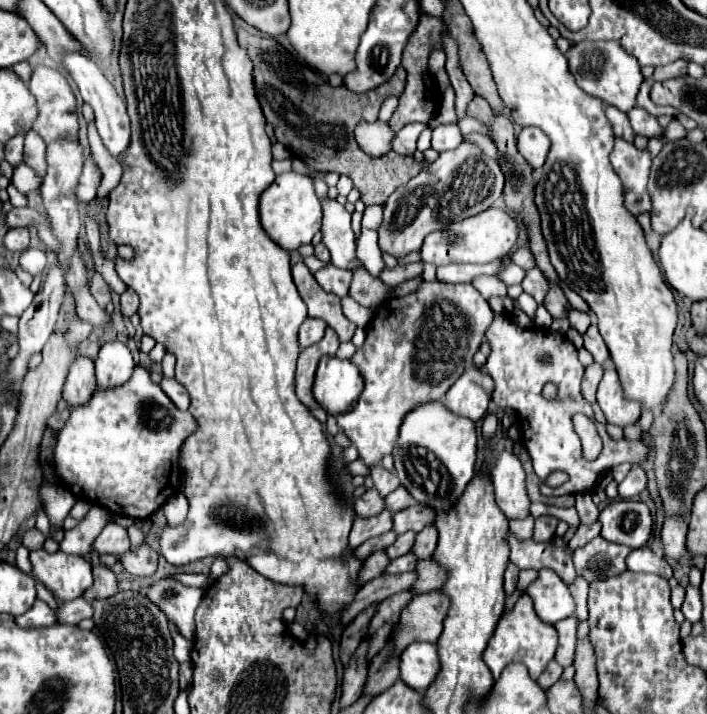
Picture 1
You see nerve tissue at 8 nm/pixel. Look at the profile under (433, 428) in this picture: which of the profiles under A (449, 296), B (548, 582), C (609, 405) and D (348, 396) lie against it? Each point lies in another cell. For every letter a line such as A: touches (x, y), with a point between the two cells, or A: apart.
A: touches (408, 412)
B: apart
C: apart
D: apart

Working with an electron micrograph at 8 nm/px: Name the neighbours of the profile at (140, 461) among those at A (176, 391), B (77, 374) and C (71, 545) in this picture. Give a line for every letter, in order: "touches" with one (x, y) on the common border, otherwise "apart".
A: touches (170, 399)
B: touches (86, 403)
C: touches (103, 507)

